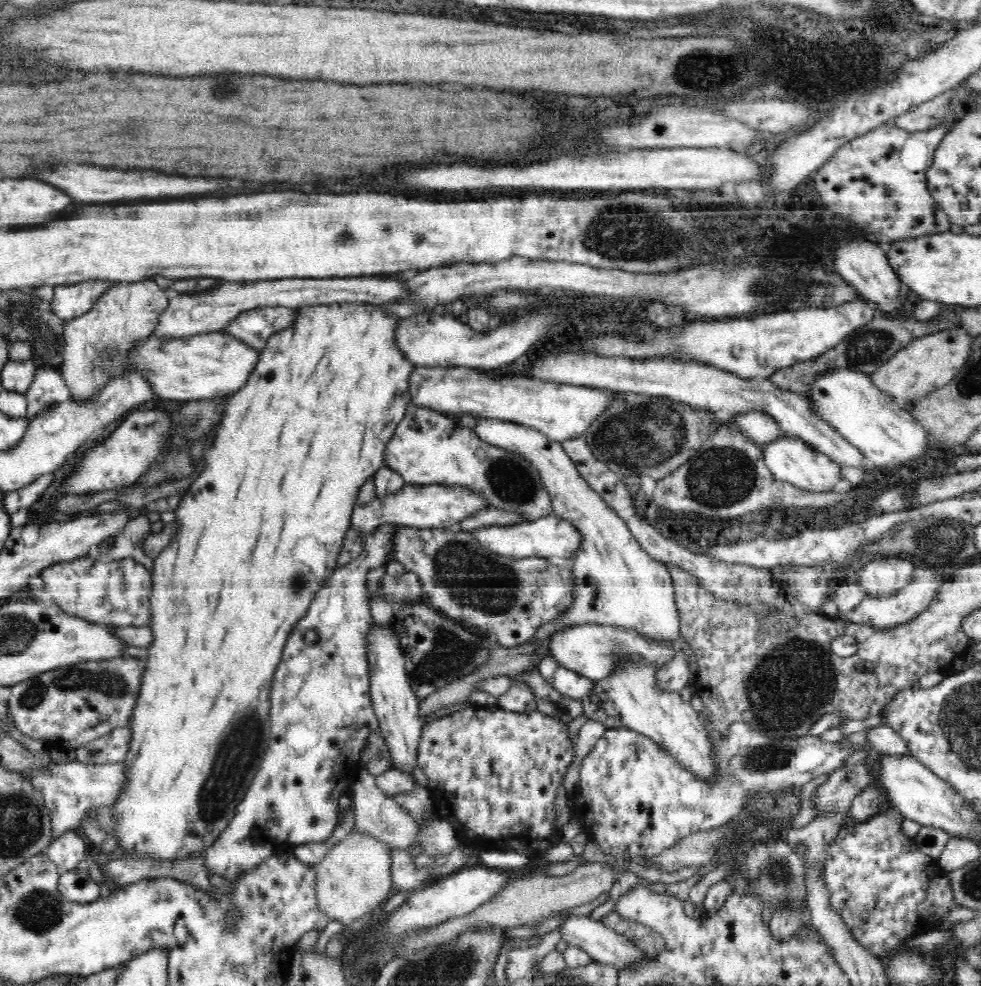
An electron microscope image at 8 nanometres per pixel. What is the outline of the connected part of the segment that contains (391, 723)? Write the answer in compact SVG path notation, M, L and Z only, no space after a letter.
M372 622L370 632L370 663L371 663L371 699L374 712L379 720L381 737L388 746L391 766L409 775L419 766L419 743L422 736L424 720L419 712L420 698L410 688L405 669L405 658L400 648L398 635L391 624L378 626Z

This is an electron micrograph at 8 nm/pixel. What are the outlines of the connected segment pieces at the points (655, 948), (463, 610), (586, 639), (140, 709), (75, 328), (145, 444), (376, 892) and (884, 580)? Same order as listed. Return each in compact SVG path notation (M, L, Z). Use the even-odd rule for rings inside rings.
M611 911L600 918L600 923L612 929L613 932L623 935L630 940L638 949L647 953L651 958L660 955L666 949L665 939L658 935L652 928L638 923L632 919L626 919Z
M400 526L390 561L400 561L407 571L420 577L433 609L496 636L501 647L526 644L538 628L559 619L575 604L578 581L572 569L552 565L548 559L508 559L490 554L463 527L420 531Z
M590 623L564 627L553 633L548 643L550 643L548 654L552 658L593 681L610 678L616 670L622 670L628 662L632 662L633 666L648 666L653 667L653 670L660 670L678 654L675 645L670 641L660 641L636 629L607 624Z
M366 303L302 307L294 309L294 313L296 313L294 322L292 322L286 330L280 330L280 332L276 332L276 334L272 334L270 338L268 338L266 346L263 346L262 350L259 351L258 362L252 374L248 377L246 384L232 394L232 398L228 403L228 412L224 412L224 418L220 421L220 428L217 428L216 436L213 437L212 444L210 444L208 450L204 452L204 469L198 476L194 476L194 482L186 488L182 502L179 503L178 508L175 510L175 522L178 523L176 536L172 538L170 544L153 560L154 574L151 574L152 596L150 596L149 600L149 627L152 629L153 641L147 648L148 655L144 658L145 669L144 672L141 673L141 689L138 692L139 695L137 696L136 706L133 708L133 713L129 720L129 752L122 764L122 766L125 767L125 783L121 786L121 792L118 793L117 799L114 801L112 808L110 808L110 810L113 811L113 828L110 829L112 831L112 839L118 843L120 850L124 850L126 856L152 858L152 860L158 860L158 862L160 862L160 860L168 860L168 862L171 862L168 866L174 866L176 862L190 862L191 859L196 858L203 859L205 850L219 839L218 836L220 836L220 833L226 830L228 824L231 823L230 820L232 820L236 814L236 808L240 802L242 802L246 791L250 788L252 779L260 769L264 753L267 751L269 740L272 737L269 715L271 711L271 688L272 682L274 682L275 679L276 669L279 667L280 660L283 659L284 647L287 646L287 640L290 638L291 633L298 627L300 620L304 619L304 616L307 615L308 608L311 607L319 591L326 586L327 579L330 579L334 572L338 570L338 558L340 550L342 550L342 542L344 542L344 536L346 536L347 531L351 528L351 519L354 515L361 487L370 478L373 478L375 473L385 465L384 453L388 441L394 434L396 427L399 426L399 422L404 418L407 406L411 403L409 396L409 377L415 367L397 350L397 344L394 342L394 333L396 332L400 318L396 318L391 314L388 316L387 312L381 308L381 305ZM251 704L256 704L256 710L250 708Z
M153 278L110 284L87 313L65 324L61 376L70 389L72 399L87 401L109 383L104 372L93 370L92 360L96 360L101 352L105 349L118 349L120 353L127 353L132 348L132 341L152 335L158 327L160 316L168 306L166 292L158 284L160 280Z
M136 410L130 412L109 436L98 446L90 448L72 474L62 482L62 494L92 494L120 490L132 486L151 468L160 452L162 441L169 431L166 410Z
M361 832L350 834L334 844L322 862L315 866L316 891L318 910L329 919L338 920L342 925L347 925L354 920L375 912L376 906L382 904L394 893L391 881L391 853L392 848L376 840L373 836Z
M876 557L858 571L858 582L867 597L888 597L908 586L909 582L914 579L915 568L911 558Z

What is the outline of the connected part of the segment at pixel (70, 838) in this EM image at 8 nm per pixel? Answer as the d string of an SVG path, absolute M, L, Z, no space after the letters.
M74 829L67 830L46 848L50 860L56 864L59 874L78 868L78 864L88 853L89 842Z

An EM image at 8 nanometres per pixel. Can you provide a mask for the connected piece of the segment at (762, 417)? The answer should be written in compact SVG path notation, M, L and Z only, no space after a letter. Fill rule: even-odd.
M757 410L730 416L727 422L731 422L742 434L754 442L754 445L760 447L760 450L784 436L778 423L769 414Z

